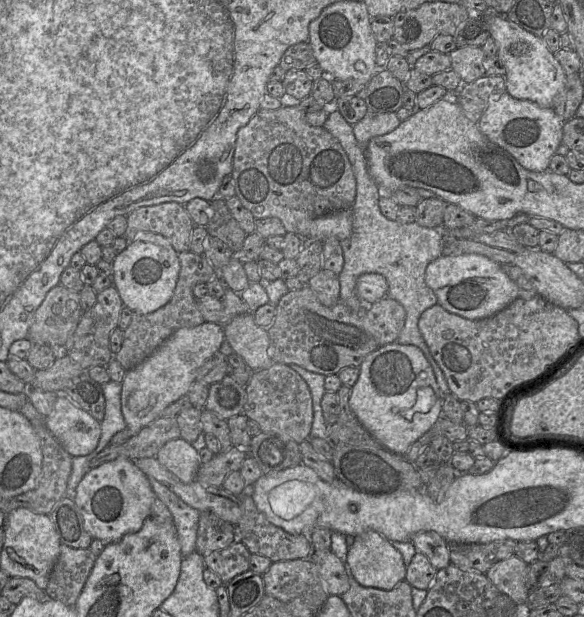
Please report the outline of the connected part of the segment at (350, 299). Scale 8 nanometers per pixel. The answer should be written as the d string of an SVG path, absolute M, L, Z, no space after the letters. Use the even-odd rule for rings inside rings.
M337 111L330 112L322 126L338 140L352 165L356 179L356 196L351 207L353 213L352 233L340 242L343 249L344 265L339 274L340 301L353 311L367 311L368 306L357 295L356 282L364 273L382 275L388 283L388 296L398 301L405 309L406 318L396 343L418 347L429 362L441 392L450 393L448 383L437 362L433 359L418 328L421 314L437 304L437 297L425 283L425 271L430 262L443 255L444 228L426 228L416 222L402 224L384 217L379 208L380 191L370 176L364 150L357 143L350 125Z

